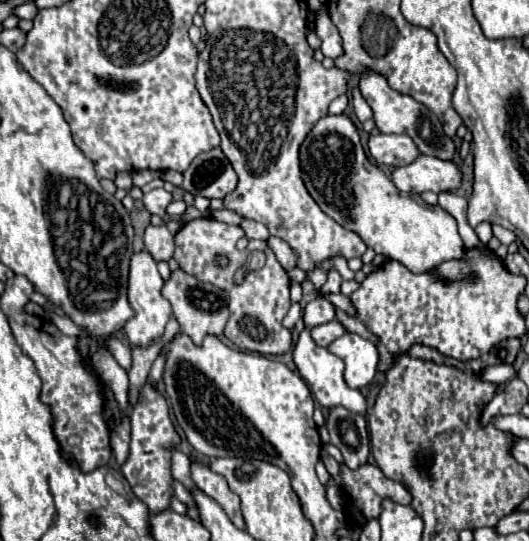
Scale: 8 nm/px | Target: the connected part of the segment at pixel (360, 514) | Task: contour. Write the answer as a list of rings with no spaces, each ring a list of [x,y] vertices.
[[[322,454],[322,462],[324,462],[326,470],[330,472],[330,476],[334,478],[335,482],[341,488],[344,488],[344,493],[351,495],[348,496],[348,498],[350,498],[350,514],[352,514],[350,518],[352,518],[354,524],[364,524],[364,522],[368,522],[370,518],[378,518],[378,516],[380,516],[380,510],[382,510],[382,500],[384,500],[384,498],[392,498],[394,502],[400,502],[400,504],[410,504],[410,494],[408,494],[408,490],[406,490],[402,484],[398,484],[398,482],[394,482],[394,480],[388,480],[378,466],[364,464],[364,466],[360,466],[358,470],[348,470],[344,464],[338,464],[338,462],[336,462],[332,456],[328,456],[328,454]]]

